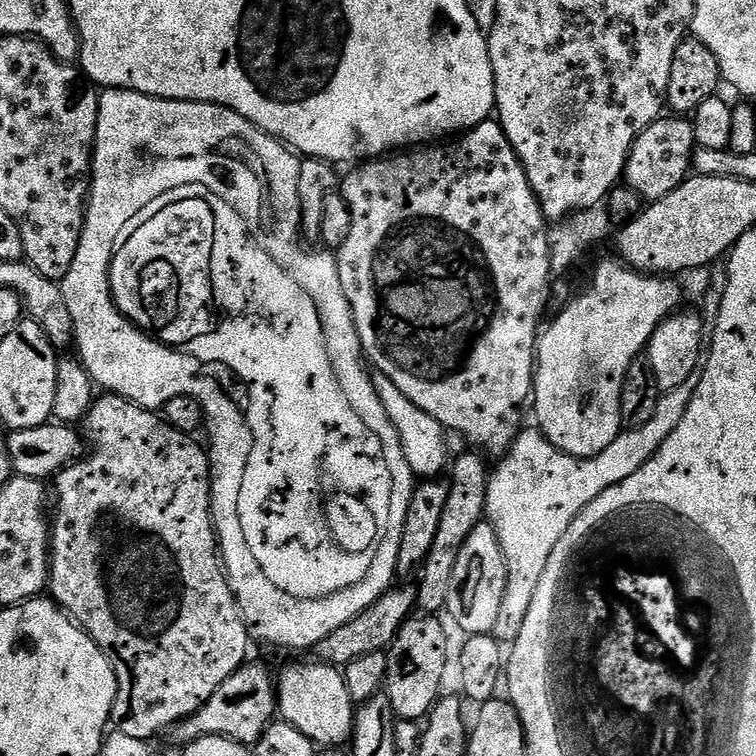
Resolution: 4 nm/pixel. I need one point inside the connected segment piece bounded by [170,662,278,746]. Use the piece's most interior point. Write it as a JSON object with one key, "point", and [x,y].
{"point":[241,709]}

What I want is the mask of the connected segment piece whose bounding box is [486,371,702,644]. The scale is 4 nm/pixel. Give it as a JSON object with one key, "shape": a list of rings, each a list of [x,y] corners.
{"shape":[[[697,371],[690,374],[690,378],[686,378],[686,382],[678,386],[678,390],[663,393],[657,402],[654,416],[645,425],[641,428],[629,427],[621,431],[620,436],[614,438],[614,442],[606,446],[606,450],[602,450],[602,454],[597,456],[578,458],[566,454],[558,450],[558,446],[550,443],[536,426],[525,427],[520,431],[518,438],[510,446],[510,450],[497,463],[500,465],[497,468],[495,465],[494,471],[489,475],[486,494],[486,520],[496,532],[508,571],[506,594],[502,594],[498,622],[494,622],[494,630],[491,633],[500,643],[513,644],[518,634],[522,634],[522,622],[526,622],[526,614],[530,614],[530,602],[534,602],[534,590],[538,590],[538,582],[542,582],[542,574],[546,574],[546,562],[550,554],[554,554],[554,546],[558,546],[562,534],[570,530],[578,514],[582,514],[582,510],[586,510],[586,506],[590,506],[590,502],[594,502],[598,494],[610,490],[610,486],[618,486],[618,482],[626,482],[630,474],[638,474],[638,470],[642,470],[642,466],[646,466],[646,462],[650,462],[654,454],[658,454],[662,442],[666,442],[666,438],[674,434],[678,422],[682,422],[682,418],[686,415],[686,406],[690,406],[690,398],[695,394],[696,385],[701,379],[701,373]]]}

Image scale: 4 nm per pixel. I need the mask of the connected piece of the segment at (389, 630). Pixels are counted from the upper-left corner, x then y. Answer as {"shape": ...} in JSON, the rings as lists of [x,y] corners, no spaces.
{"shape":[[[396,587],[383,592],[369,608],[362,610],[362,614],[346,622],[346,626],[338,626],[334,634],[326,634],[326,638],[322,638],[322,642],[314,649],[315,659],[342,670],[356,658],[362,658],[364,654],[374,654],[391,648],[401,626],[417,611],[415,587]]]}

